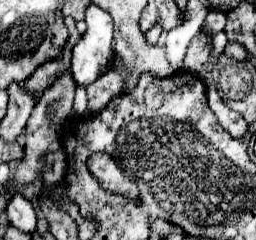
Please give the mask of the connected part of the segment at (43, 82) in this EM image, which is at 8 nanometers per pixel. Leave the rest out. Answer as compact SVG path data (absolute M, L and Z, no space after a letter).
M64 17L64 23L66 23L66 27L68 27L68 31L70 31L70 37L68 37L68 41L66 41L66 45L64 45L64 49L62 49L62 57L52 59L52 61L46 61L42 67L38 67L38 69L24 81L24 87L26 87L36 99L42 95L42 91L44 91L48 85L54 83L54 79L56 79L58 75L66 73L68 63L70 63L72 47L74 47L74 45L78 43L78 39L80 39L80 33L78 33L76 27L74 27L76 21L74 21L72 17Z

